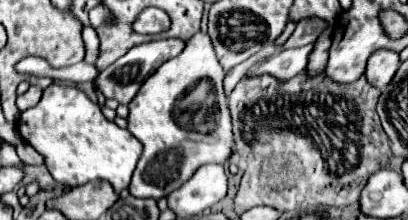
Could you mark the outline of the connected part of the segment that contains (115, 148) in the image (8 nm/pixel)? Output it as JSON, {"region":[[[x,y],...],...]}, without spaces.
{"region":[[[50,84],[44,88],[40,102],[20,114],[18,132],[24,142],[44,156],[52,178],[70,188],[88,180],[108,180],[116,192],[122,192],[130,184],[130,176],[142,154],[142,144],[128,130],[108,122],[100,106],[74,86]]]}

